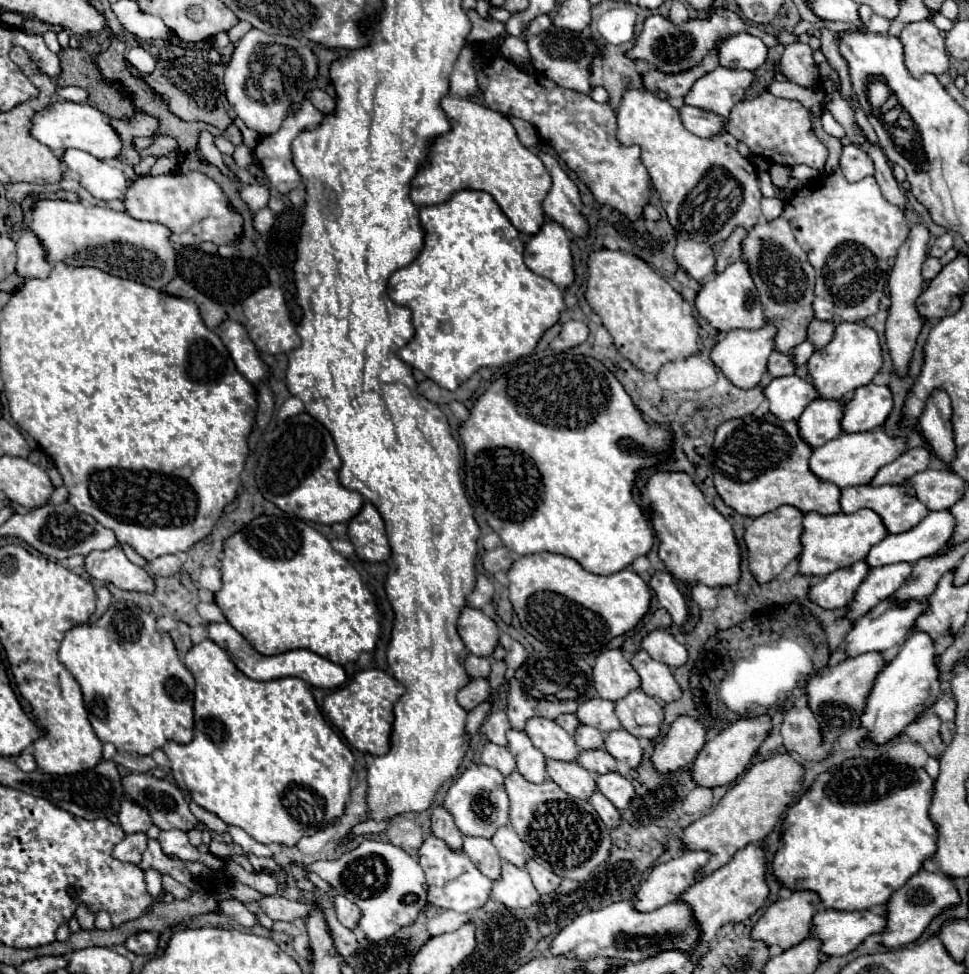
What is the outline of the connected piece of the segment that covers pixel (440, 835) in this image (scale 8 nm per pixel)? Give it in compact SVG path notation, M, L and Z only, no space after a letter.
M443 805L433 809L433 817L431 817L431 831L437 839L445 841L445 845L449 845L449 849L453 851L461 851L463 847L463 835L461 831L455 827L453 817L443 809Z

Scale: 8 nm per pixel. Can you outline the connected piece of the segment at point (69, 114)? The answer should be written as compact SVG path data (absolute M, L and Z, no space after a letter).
M53 101L49 107L41 109L33 117L33 131L31 135L47 145L55 153L63 153L65 149L81 149L97 159L119 159L121 157L121 137L109 125L109 119L89 103L71 103L71 101Z

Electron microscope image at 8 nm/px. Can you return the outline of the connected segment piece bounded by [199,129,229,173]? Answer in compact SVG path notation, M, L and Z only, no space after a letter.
M207 129L201 131L201 137L199 137L199 149L201 149L201 153L209 159L209 163L211 163L211 159L213 159L213 165L217 165L223 173L229 173L227 165L223 163L223 155L219 155L221 151L215 147L215 135L209 133Z

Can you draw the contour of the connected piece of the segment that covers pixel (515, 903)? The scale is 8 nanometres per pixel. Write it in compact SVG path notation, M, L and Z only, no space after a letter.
M505 863L501 877L493 881L493 899L507 909L527 909L539 901L539 893L533 887L527 869Z

